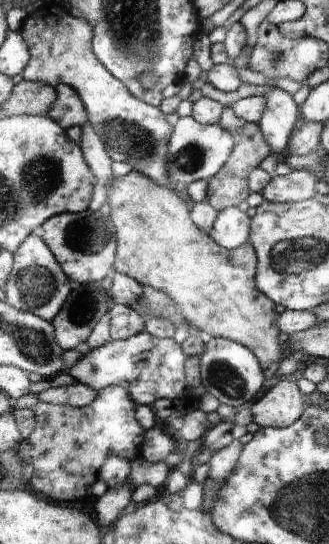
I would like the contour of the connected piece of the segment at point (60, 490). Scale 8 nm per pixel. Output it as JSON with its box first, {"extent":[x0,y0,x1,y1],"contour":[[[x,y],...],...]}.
{"extent":[16,387,147,501],"contour":[[[122,387],[104,389],[92,405],[83,408],[39,402],[34,411],[37,421],[34,433],[20,442],[16,452],[24,465],[33,465],[36,475],[32,485],[40,495],[54,501],[88,497],[90,487],[102,477],[108,457],[118,455],[131,462],[143,458],[147,429],[137,417],[136,399]]]}

